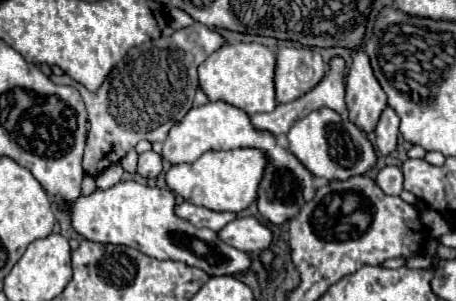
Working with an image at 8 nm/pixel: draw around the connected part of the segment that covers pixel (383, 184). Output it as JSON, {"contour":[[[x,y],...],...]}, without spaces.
{"contour":[[[383,167],[377,173],[375,183],[385,195],[399,195],[403,191],[403,173],[399,171],[399,167]]]}

